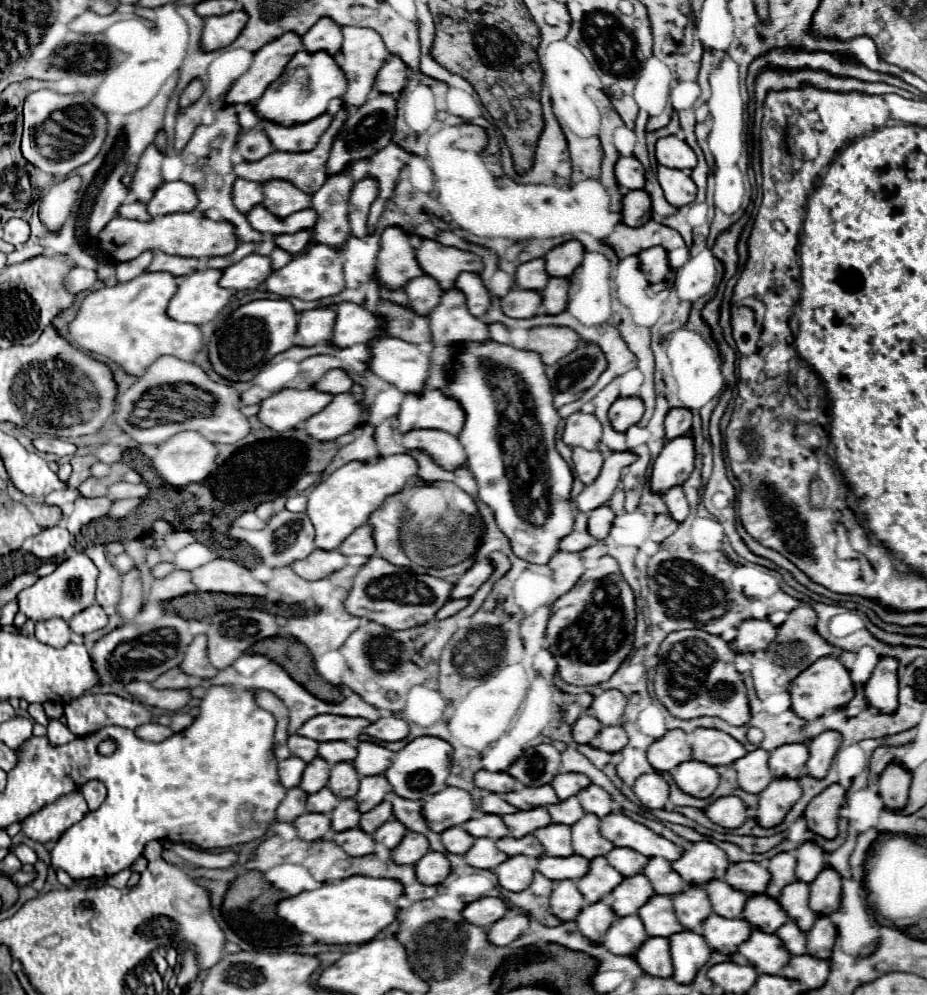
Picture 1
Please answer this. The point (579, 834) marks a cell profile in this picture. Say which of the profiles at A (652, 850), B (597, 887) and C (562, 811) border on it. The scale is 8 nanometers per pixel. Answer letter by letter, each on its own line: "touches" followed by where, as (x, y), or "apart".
A: touches (603, 835)
B: touches (597, 856)
C: touches (578, 820)

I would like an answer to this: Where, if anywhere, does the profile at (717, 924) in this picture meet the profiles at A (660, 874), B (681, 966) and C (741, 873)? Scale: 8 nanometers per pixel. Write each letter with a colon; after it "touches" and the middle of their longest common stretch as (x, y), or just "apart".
A: apart
B: touches (706, 940)
C: apart

